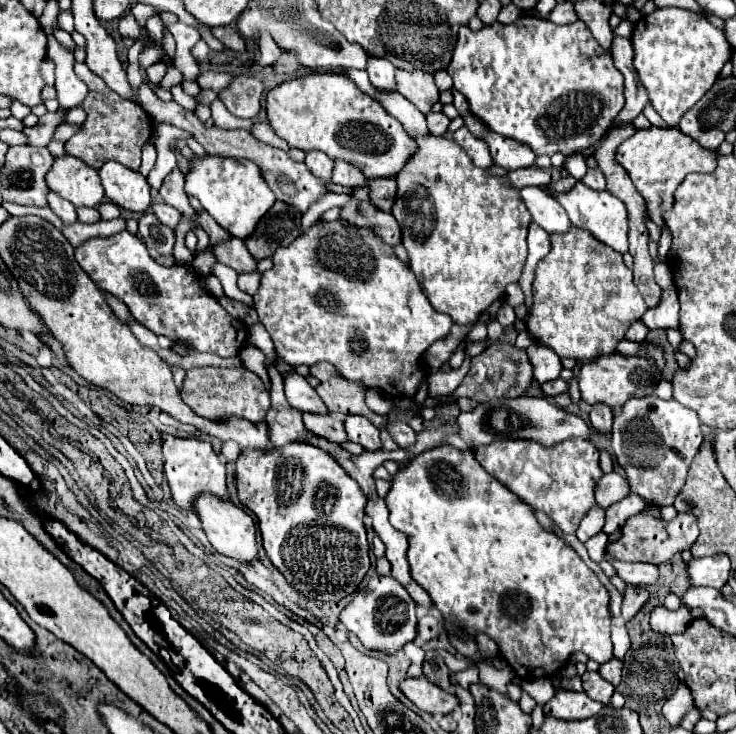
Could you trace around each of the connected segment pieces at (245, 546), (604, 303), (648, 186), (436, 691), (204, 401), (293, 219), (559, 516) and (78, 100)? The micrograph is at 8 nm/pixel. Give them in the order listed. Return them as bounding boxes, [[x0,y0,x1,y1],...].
[[196,496,258,562],[526,226,648,360],[616,126,716,228],[400,676,458,716],[180,368,270,422],[244,202,300,260],[474,438,602,534],[48,34,88,108]]

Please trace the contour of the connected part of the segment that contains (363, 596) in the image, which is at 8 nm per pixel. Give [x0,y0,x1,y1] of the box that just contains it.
[338,576,416,654]

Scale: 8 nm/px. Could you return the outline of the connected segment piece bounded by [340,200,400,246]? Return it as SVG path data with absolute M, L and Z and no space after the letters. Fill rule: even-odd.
M350 200L340 208L340 220L358 228L374 230L374 234L380 234L380 238L390 246L400 244L400 226L394 222L394 216L390 212L378 210L370 202Z

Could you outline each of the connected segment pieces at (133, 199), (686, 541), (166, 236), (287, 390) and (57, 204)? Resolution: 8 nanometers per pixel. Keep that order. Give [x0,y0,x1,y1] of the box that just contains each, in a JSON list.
[[98,162,150,212],[608,512,698,566],[138,212,174,256],[282,372,328,414],[48,192,78,224]]

